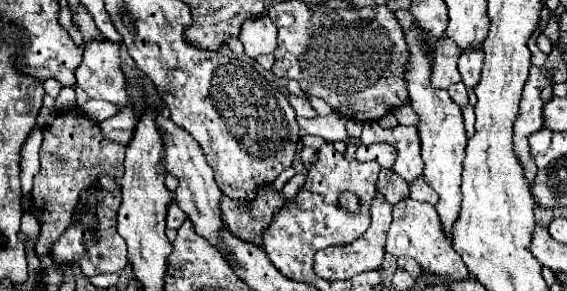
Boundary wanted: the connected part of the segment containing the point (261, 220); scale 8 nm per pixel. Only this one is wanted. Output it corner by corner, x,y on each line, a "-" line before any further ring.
264,186
258,190
254,202
236,202
222,198
222,214
224,222
236,238
250,242
254,246
262,246
262,232
270,226
270,220
282,210
284,194
276,192
272,186

